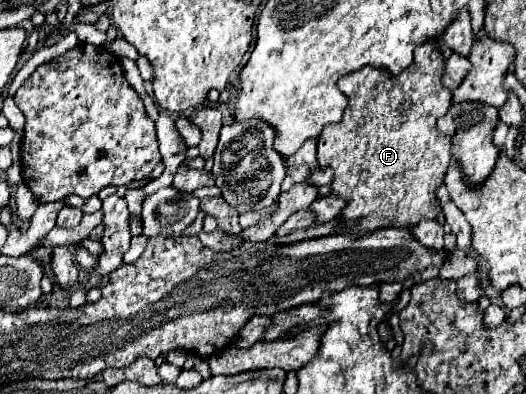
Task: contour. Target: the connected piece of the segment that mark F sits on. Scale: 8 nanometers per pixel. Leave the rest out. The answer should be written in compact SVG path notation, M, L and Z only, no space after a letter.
M432 39L414 51L414 63L400 75L390 75L380 67L362 67L338 81L338 89L348 97L348 107L344 109L340 123L332 123L322 129L318 137L318 163L334 169L334 181L330 187L334 195L342 195L346 199L346 207L340 217L350 219L346 231L350 229L352 235L380 227L408 227L416 225L420 219L438 215L440 203L436 189L442 185L450 165L450 137L438 135L436 121L446 115L452 105L452 93L442 85L442 73L444 57L436 39Z

